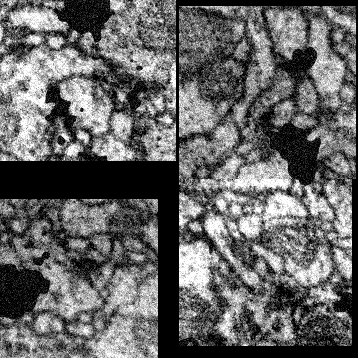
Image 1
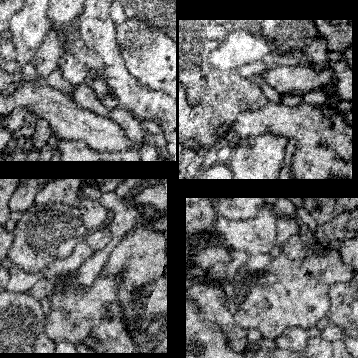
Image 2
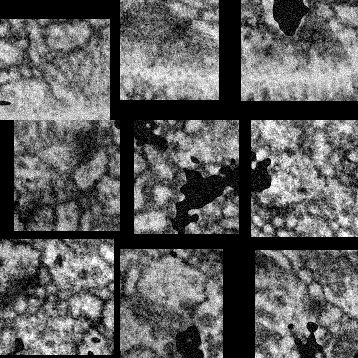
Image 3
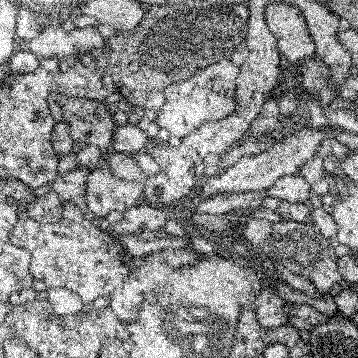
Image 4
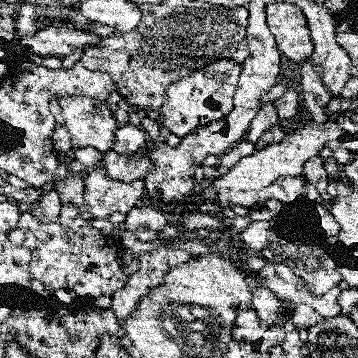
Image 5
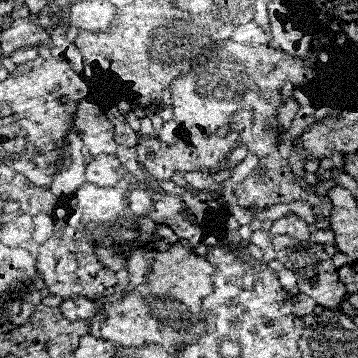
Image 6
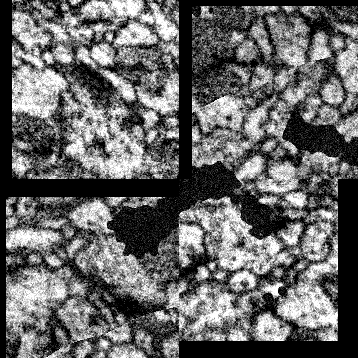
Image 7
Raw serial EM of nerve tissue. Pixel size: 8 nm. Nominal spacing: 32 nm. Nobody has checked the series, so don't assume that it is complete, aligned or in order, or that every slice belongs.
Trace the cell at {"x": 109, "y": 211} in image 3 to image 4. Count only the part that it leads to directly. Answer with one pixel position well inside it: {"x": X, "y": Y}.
{"x": 105, "y": 193}

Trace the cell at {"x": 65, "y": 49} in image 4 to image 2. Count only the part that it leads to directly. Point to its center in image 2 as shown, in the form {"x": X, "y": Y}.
{"x": 299, "y": 79}

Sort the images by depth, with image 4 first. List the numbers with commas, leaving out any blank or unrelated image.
4, 5, 2, 1, 7, 6, 3

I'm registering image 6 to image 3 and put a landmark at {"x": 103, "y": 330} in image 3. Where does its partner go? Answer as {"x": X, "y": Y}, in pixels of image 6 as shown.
{"x": 99, "y": 335}

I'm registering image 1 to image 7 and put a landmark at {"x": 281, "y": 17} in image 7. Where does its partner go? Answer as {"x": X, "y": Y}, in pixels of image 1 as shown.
{"x": 279, "y": 10}

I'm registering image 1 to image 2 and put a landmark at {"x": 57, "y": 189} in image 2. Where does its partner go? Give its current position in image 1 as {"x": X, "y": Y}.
{"x": 285, "y": 201}

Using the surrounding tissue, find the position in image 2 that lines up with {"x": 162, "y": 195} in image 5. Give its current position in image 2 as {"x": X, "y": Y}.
{"x": 197, "y": 232}

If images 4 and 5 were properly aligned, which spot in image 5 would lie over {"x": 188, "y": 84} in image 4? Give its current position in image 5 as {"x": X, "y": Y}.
{"x": 188, "y": 84}

